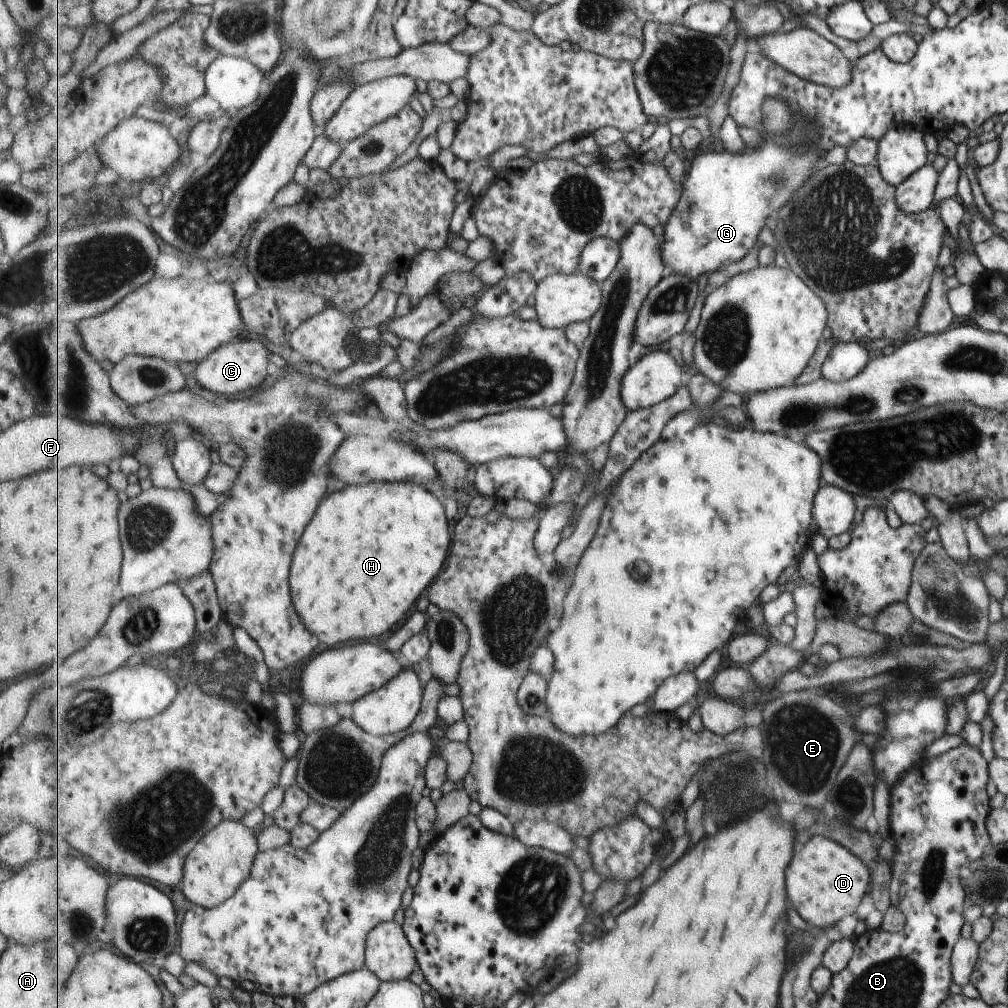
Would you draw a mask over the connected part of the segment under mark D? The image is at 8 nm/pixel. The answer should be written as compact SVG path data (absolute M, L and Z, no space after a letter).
M821 835L815 836L799 854L795 854L795 862L791 864L791 878L787 878L787 890L791 894L791 902L795 904L797 912L809 924L823 926L823 928L831 928L831 924L853 914L857 904L865 896L867 886L869 886L869 874L867 874L867 868L863 866L862 859L855 858L846 847L842 847L839 843Z

